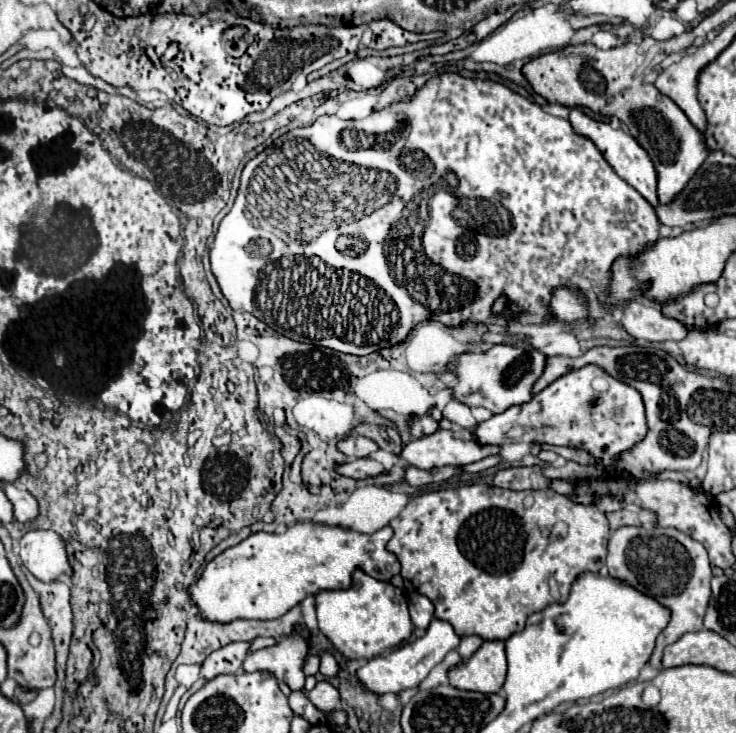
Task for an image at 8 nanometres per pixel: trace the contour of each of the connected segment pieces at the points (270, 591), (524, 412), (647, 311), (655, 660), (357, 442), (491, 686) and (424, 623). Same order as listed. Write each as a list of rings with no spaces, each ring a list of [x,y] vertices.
[[[298,522],[288,526],[282,534],[256,532],[216,556],[190,586],[190,594],[206,620],[280,618],[306,596],[314,596],[322,590],[346,590],[352,584],[354,568],[382,582],[400,574],[398,558],[386,550],[390,538],[390,526],[374,534],[360,534],[318,522]]]
[[[584,366],[554,380],[548,388],[536,394],[530,402],[510,406],[502,414],[480,422],[472,434],[480,446],[536,442],[572,446],[590,452],[600,464],[616,466],[618,454],[632,448],[646,436],[644,404],[638,390],[608,376],[598,366]]]
[[[642,300],[630,302],[624,308],[622,326],[630,336],[646,342],[664,342],[664,340],[678,342],[688,334],[686,326],[674,318],[664,316],[656,302]]]
[[[622,526],[612,532],[612,538],[608,542],[606,566],[612,578],[636,588],[638,592],[654,598],[670,610],[670,622],[660,632],[656,648],[648,662],[652,668],[660,670],[664,646],[676,642],[684,632],[698,632],[704,628],[702,620],[708,608],[712,580],[706,548],[688,534],[674,528],[654,526],[646,530],[642,526]]]
[[[350,434],[342,440],[338,440],[336,444],[340,448],[342,454],[346,454],[348,458],[356,458],[356,456],[368,456],[368,452],[374,452],[378,446],[376,442],[372,442],[370,438],[364,438],[364,436],[356,436],[356,434]]]
[[[502,640],[484,642],[478,652],[460,666],[448,670],[450,684],[458,690],[474,690],[494,694],[504,684],[506,654]]]
[[[414,592],[414,594],[408,598],[408,608],[410,608],[412,624],[414,624],[416,628],[426,630],[426,628],[428,628],[428,624],[432,622],[432,618],[434,618],[432,602],[430,602],[426,596],[422,596],[422,594]]]

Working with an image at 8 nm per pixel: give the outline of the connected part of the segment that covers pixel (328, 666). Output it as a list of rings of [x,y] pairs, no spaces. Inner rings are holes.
[[[324,652],[322,654],[322,662],[320,662],[320,672],[324,674],[324,676],[334,676],[336,672],[338,672],[338,662],[334,660],[334,656],[332,654],[328,654],[328,652]]]

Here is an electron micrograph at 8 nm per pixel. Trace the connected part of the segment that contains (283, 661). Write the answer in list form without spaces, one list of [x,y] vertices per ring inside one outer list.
[[[296,632],[286,636],[284,640],[278,640],[274,646],[256,650],[248,654],[244,662],[246,672],[254,670],[268,670],[274,672],[278,680],[284,680],[290,690],[302,690],[304,688],[304,660],[308,656],[310,642],[304,634]]]

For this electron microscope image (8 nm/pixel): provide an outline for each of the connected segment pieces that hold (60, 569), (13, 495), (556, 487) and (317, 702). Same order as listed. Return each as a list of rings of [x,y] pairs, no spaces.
[[[30,530],[20,538],[22,564],[42,582],[70,576],[72,568],[64,552],[64,540],[52,530]]]
[[[6,484],[6,486],[4,486],[4,494],[6,494],[6,498],[12,502],[14,518],[16,518],[18,522],[28,522],[28,520],[36,518],[38,504],[36,504],[36,498],[34,498],[28,490],[20,490],[20,488],[16,488],[14,484]]]
[[[560,479],[552,480],[549,487],[561,495],[570,495],[573,493],[575,488],[571,482]]]
[[[326,680],[318,682],[318,684],[308,692],[308,698],[310,698],[312,704],[314,704],[318,710],[322,710],[322,712],[334,710],[334,708],[338,706],[338,702],[340,702],[338,690],[336,690],[330,682],[326,682]]]

